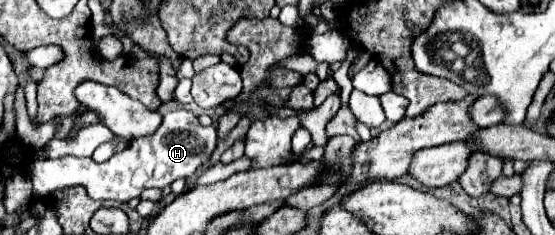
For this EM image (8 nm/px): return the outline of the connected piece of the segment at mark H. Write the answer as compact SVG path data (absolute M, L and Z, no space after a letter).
M180 108L164 116L160 128L144 138L134 138L130 144L114 154L108 162L98 164L92 158L64 156L58 160L34 160L30 164L30 180L34 184L34 198L48 198L50 194L82 184L94 200L130 202L146 188L168 188L178 178L190 178L202 164L206 164L216 148L216 128L202 126L198 118Z

